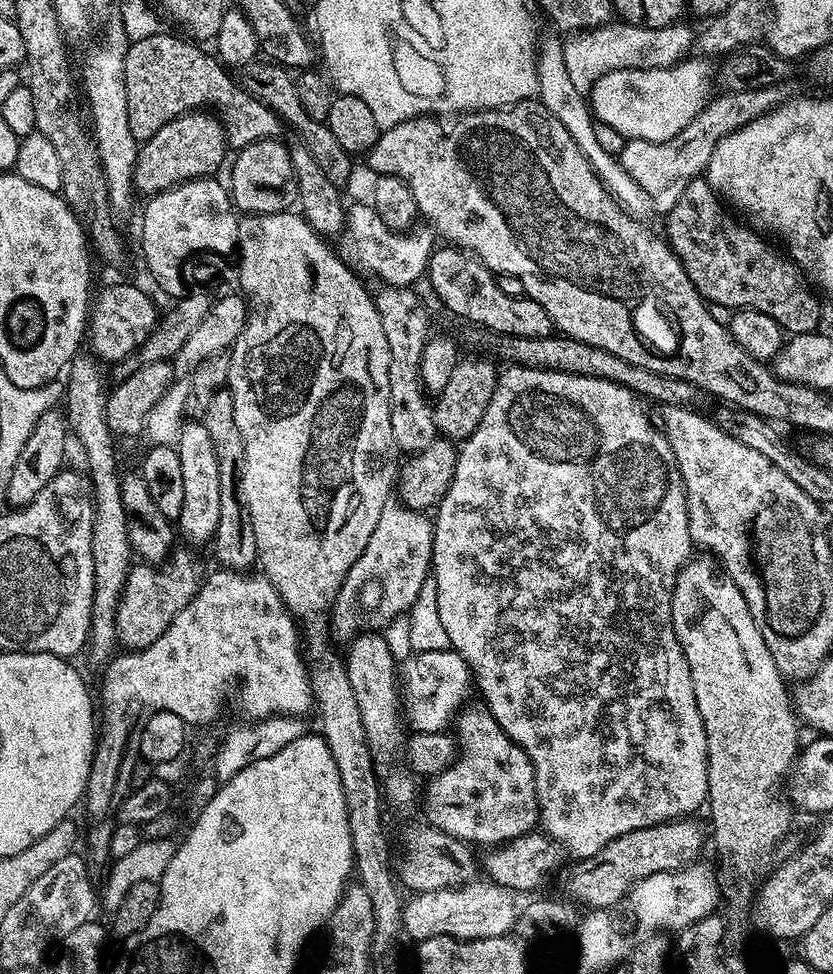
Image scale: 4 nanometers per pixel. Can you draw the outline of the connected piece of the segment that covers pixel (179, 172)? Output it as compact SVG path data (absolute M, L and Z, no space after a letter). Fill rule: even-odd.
M197 110L187 112L162 126L148 140L140 144L138 162L134 166L134 186L137 193L151 198L168 188L175 188L177 184L184 184L188 180L198 180L201 178L212 178L217 175L216 171L224 164L224 152L229 151L228 138L224 134L224 126L220 123L219 115L208 110Z

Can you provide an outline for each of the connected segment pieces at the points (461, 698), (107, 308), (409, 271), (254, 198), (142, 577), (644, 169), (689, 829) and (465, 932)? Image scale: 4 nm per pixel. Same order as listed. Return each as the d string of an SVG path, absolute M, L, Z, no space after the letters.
M451 647L416 652L405 664L403 661L402 708L407 721L417 732L448 732L469 703L471 688L474 688L474 672Z
M112 284L100 298L95 299L90 312L91 351L101 361L124 360L128 355L139 353L146 338L158 327L156 320L156 304L140 288L132 284Z
M371 203L356 204L347 209L346 212L346 237L348 236L348 244L352 247L352 256L369 272L372 276L377 276L380 284L389 284L395 288L410 288L419 285L419 280L425 279L428 271L428 260L433 254L434 245L438 240L437 233L431 227L423 226L413 227L406 232L395 232L390 226L386 226L386 222L382 222L382 218L376 213Z
M279 139L259 140L235 153L236 161L232 164L232 184L230 195L232 203L241 213L249 216L265 216L275 212L287 212L297 203L296 175L292 165L292 153L289 145L279 144Z
M173 551L167 561L159 566L153 566L147 562L133 563L132 569L128 572L126 586L122 592L122 598L118 604L118 618L116 619L116 635L119 643L125 649L135 650L150 646L150 642L158 642L162 634L174 622L177 614L196 597L202 585L200 576L200 564L188 552Z
M753 86L725 91L723 93L725 96L717 95L708 107L701 110L698 118L694 118L694 122L690 122L690 126L682 130L682 134L666 142L627 141L618 157L619 162L626 170L626 174L630 174L630 178L634 178L634 182L638 182L638 186L642 186L646 194L650 194L653 205L659 211L661 208L661 213L667 214L674 206L674 202L682 198L686 186L690 186L692 180L701 179L707 173L710 158L722 138L726 138L731 132L737 132L742 126L754 122L759 116L764 116L773 108L779 108L785 103L786 96L780 91L781 89L776 86L771 88Z
M696 818L668 820L665 824L655 824L642 830L630 830L630 834L622 834L616 840L611 840L598 854L576 862L572 869L571 867L567 869L567 872L569 871L567 899L575 900L584 906L590 904L588 906L594 910L609 908L618 903L634 885L650 878L652 874L676 872L680 868L697 863L701 859L700 851L704 848L704 828L698 821L692 819Z
M475 880L457 889L446 891L422 892L413 895L405 903L402 911L403 931L410 934L416 942L430 937L453 936L460 940L477 940L482 937L498 937L509 935L518 920L518 896L501 884L491 880Z

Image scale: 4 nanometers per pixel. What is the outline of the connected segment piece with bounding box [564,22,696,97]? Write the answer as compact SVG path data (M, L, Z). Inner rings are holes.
M614 22L573 35L565 43L566 70L570 82L583 97L591 95L599 78L618 69L668 68L685 59L695 47L695 31L684 23L669 27L634 27L632 24Z

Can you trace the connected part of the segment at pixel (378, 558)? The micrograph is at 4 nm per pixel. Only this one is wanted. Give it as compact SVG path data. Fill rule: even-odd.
M389 502L378 518L378 526L358 562L350 566L344 584L330 609L330 624L345 642L361 630L384 630L391 620L411 612L423 583L432 570L434 524L423 511L410 509L403 502Z

